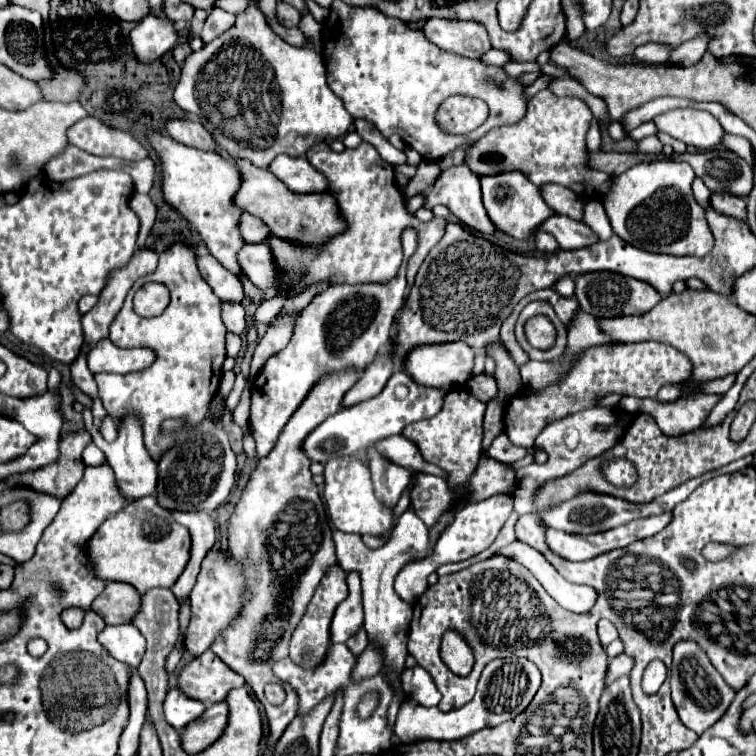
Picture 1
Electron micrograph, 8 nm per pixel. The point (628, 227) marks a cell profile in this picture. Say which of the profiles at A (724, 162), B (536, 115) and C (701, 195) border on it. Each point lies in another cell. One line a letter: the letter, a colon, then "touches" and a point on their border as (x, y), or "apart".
A: touches (690, 166)
B: touches (608, 187)
C: touches (694, 197)

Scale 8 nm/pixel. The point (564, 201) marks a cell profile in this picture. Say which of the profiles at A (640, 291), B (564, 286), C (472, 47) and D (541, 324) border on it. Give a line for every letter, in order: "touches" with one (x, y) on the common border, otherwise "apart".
A: apart
B: apart
C: apart
D: apart

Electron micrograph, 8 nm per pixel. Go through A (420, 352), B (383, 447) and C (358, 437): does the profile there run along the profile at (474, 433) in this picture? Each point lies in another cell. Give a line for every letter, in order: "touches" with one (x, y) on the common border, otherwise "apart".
A: touches (454, 387)
B: touches (423, 458)
C: touches (425, 418)

